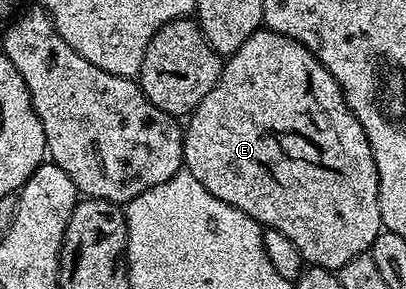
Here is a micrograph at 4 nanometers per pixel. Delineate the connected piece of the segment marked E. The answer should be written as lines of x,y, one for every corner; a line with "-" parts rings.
265,27
248,35
248,39
244,39
241,47
225,58
222,74
216,87
212,87
212,91
208,91
204,99
200,99
193,113
189,114
189,121
190,126
188,124
185,126
182,138
182,159
185,172
194,177
198,185
212,191
217,201
223,201
244,211
255,223
266,229
275,229
280,231
280,235
288,235
288,239
296,243
296,251
300,251
303,262
320,269
337,271
344,267
344,263
356,259
362,253
369,253
376,235
383,232
376,163
372,159
372,147
368,147
364,127
360,127
356,115
348,107
336,79
332,79
332,75
320,64
316,55
312,55
308,47
296,43
296,39
288,39

